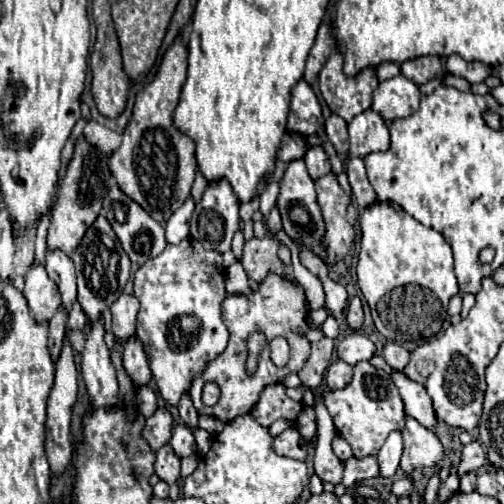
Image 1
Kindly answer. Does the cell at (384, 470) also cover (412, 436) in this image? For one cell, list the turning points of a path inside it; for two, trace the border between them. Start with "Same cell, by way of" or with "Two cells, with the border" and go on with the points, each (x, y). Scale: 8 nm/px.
Two cells, with the border (399, 472), (401, 456), (404, 450), (402, 433)

